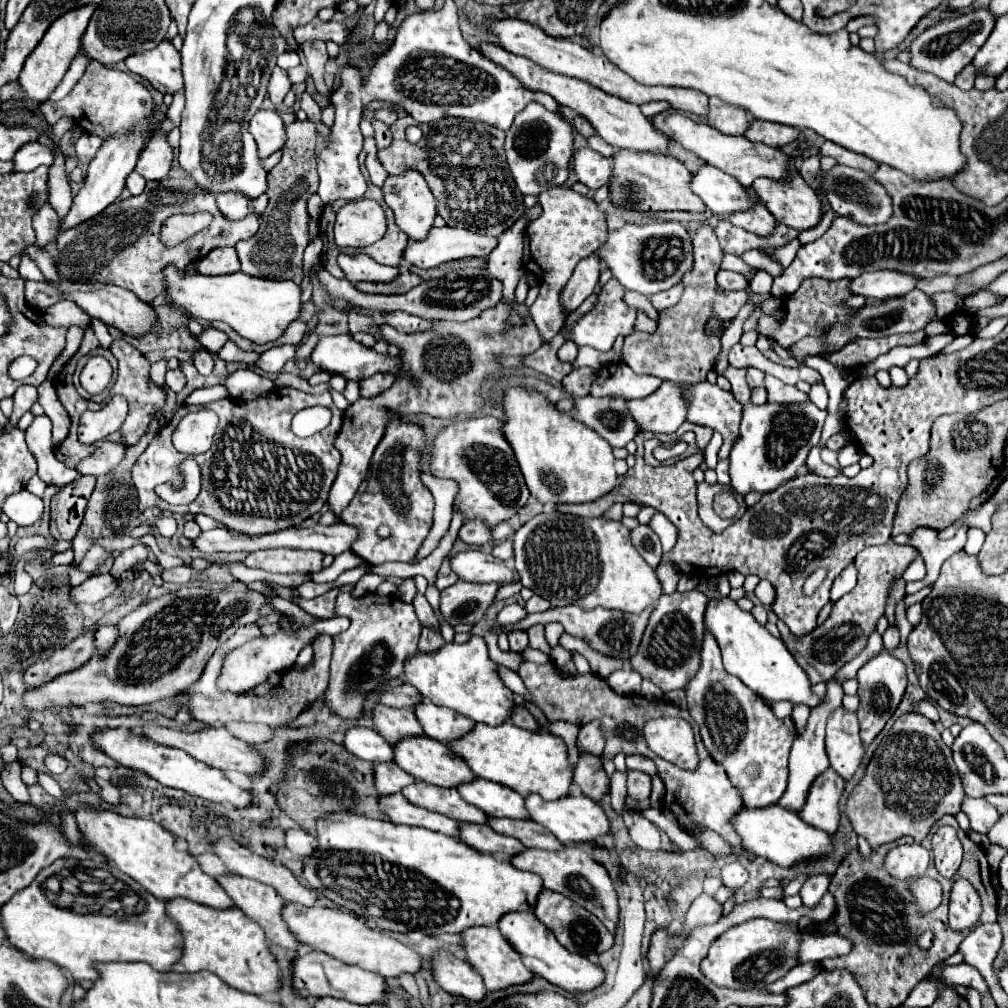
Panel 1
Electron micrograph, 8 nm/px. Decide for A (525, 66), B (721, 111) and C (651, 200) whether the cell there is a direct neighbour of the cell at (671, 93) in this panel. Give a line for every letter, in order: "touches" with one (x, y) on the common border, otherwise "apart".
A: touches (569, 76)
B: touches (707, 108)
C: apart

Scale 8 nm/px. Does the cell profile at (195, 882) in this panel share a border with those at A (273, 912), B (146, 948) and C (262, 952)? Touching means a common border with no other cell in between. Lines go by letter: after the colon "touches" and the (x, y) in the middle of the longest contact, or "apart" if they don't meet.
A: touches (226, 892)
B: touches (155, 896)
C: touches (200, 903)

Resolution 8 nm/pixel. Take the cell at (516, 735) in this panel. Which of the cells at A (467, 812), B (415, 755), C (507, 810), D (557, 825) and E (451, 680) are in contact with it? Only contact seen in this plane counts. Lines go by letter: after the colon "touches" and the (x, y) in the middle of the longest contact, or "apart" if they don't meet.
A: apart
B: touches (463, 759)
C: touches (502, 784)
D: touches (544, 799)
E: touches (491, 725)

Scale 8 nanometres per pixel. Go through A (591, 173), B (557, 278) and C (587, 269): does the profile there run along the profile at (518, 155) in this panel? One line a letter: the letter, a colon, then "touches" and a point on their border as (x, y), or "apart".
A: touches (571, 159)
B: touches (550, 187)
C: apart

